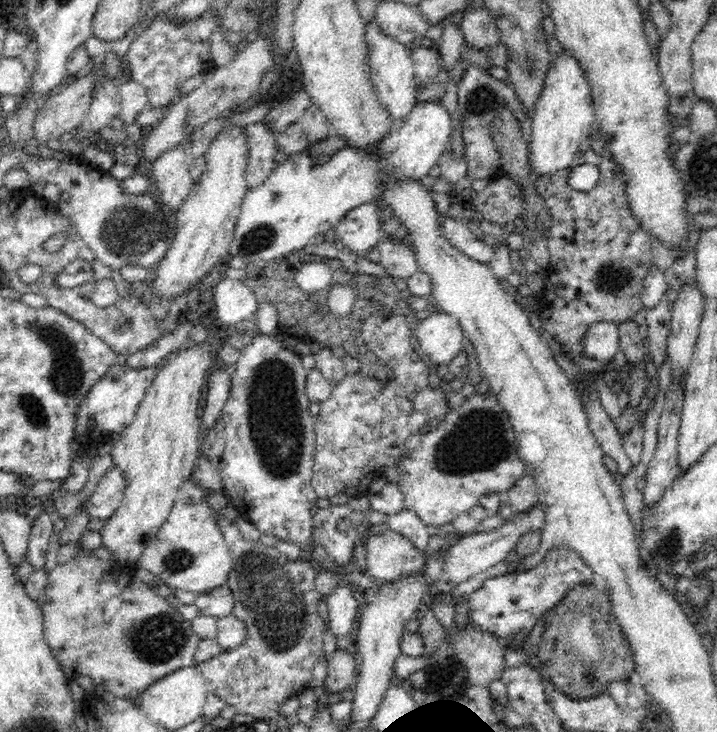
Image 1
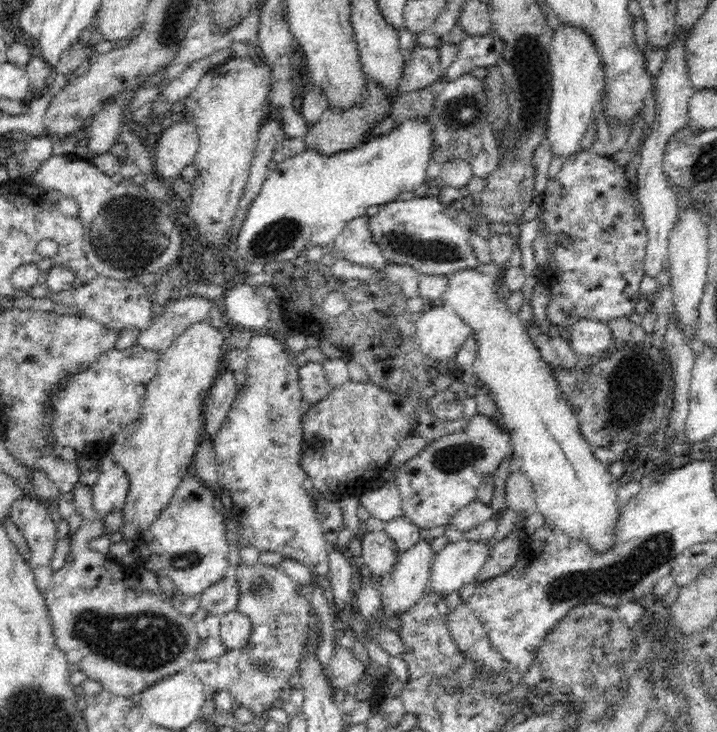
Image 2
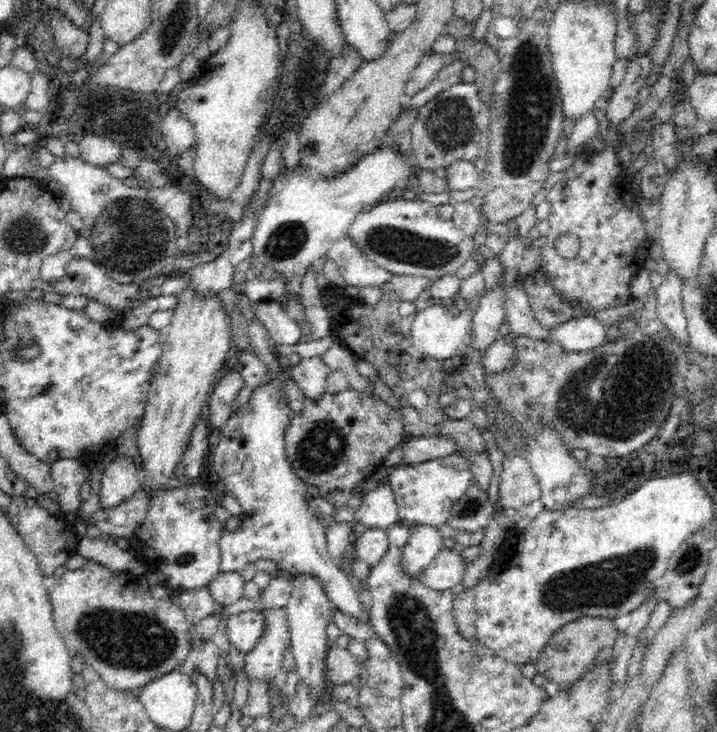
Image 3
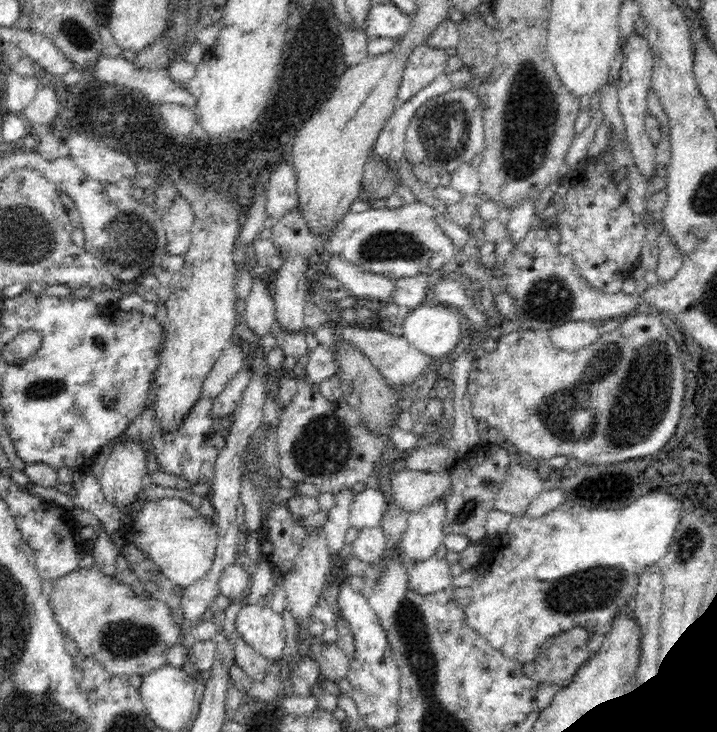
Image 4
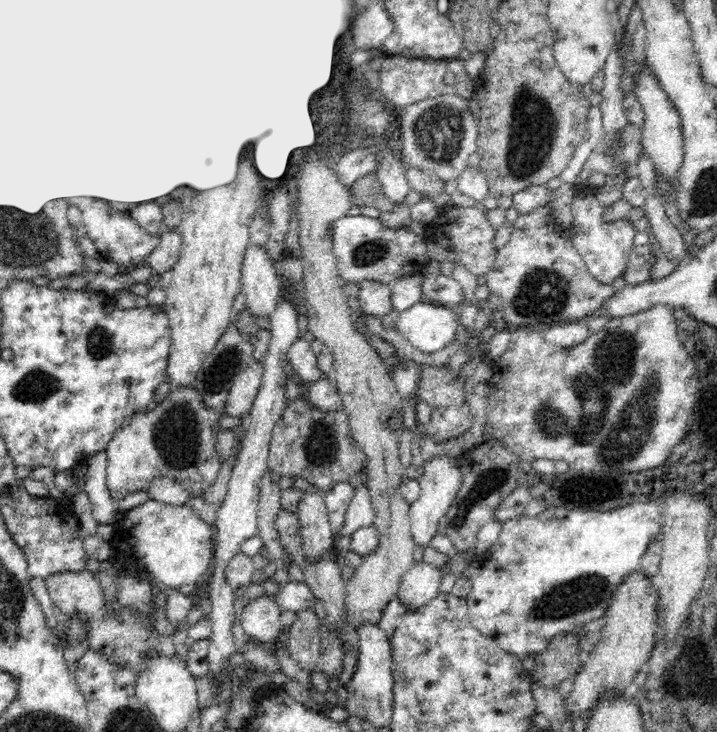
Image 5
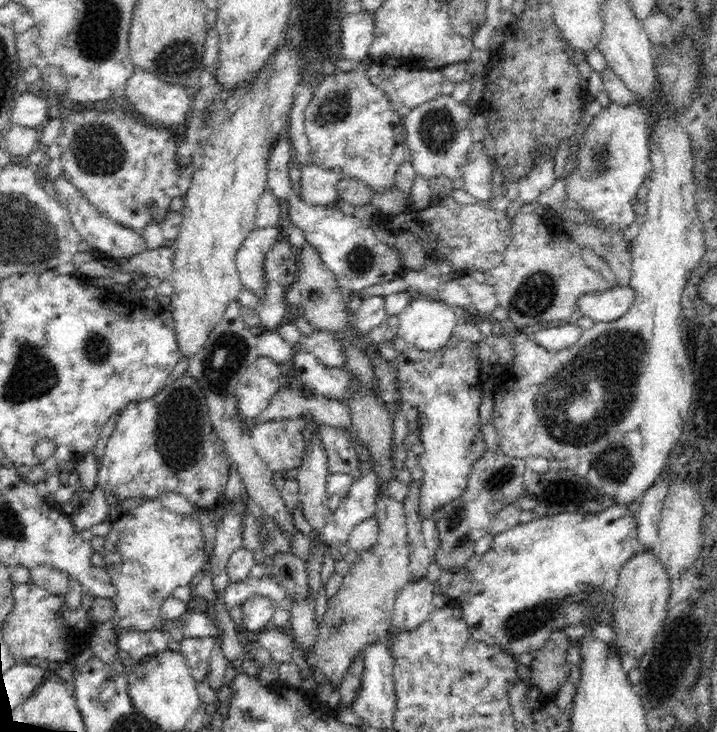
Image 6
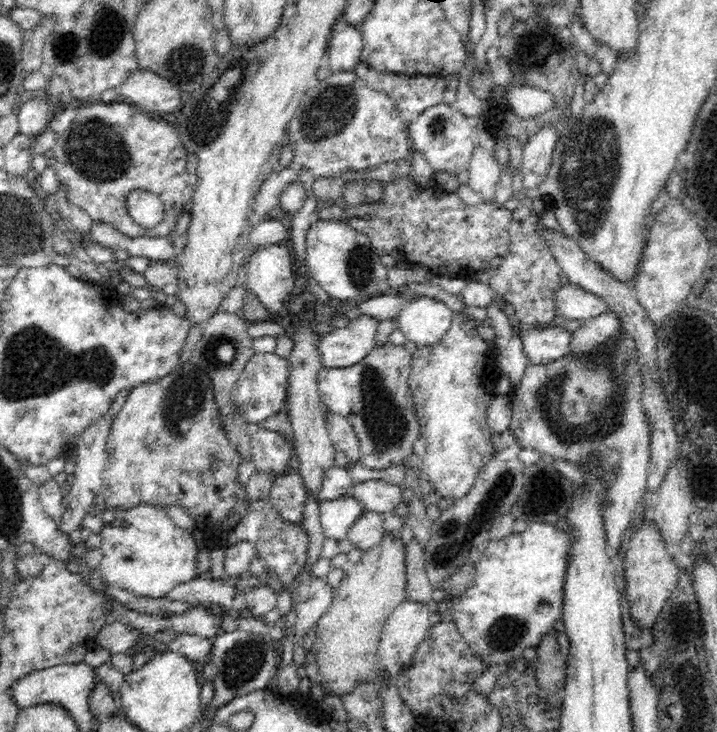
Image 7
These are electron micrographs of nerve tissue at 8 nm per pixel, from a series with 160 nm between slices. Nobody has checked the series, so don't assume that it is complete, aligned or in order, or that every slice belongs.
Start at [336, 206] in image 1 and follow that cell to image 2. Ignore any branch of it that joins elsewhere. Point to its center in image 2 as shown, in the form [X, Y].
[306, 202]

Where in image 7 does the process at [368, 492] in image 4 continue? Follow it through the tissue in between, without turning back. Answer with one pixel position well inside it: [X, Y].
[337, 515]

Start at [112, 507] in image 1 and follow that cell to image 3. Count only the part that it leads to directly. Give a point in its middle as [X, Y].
[122, 480]

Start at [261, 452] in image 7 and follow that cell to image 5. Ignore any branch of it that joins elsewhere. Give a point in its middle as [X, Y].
[307, 444]

